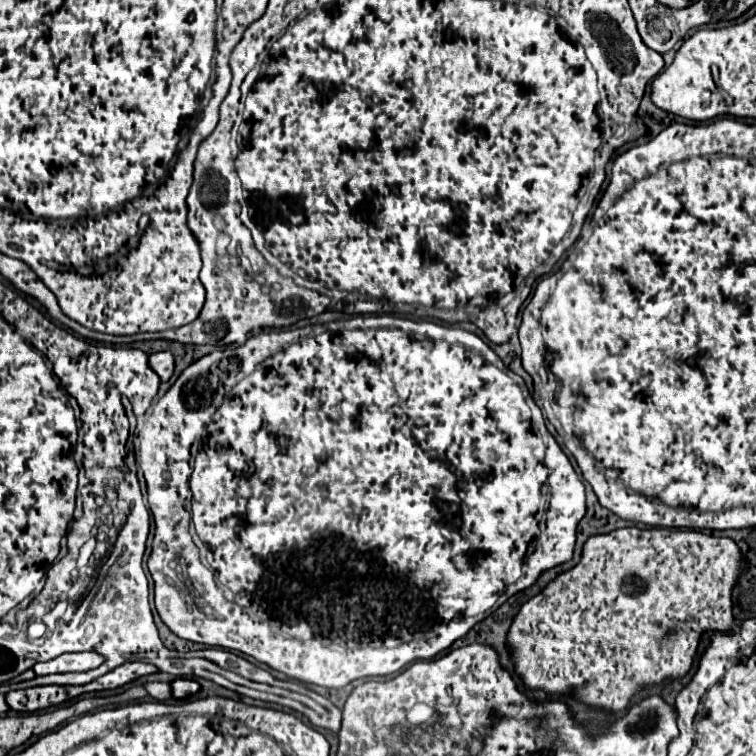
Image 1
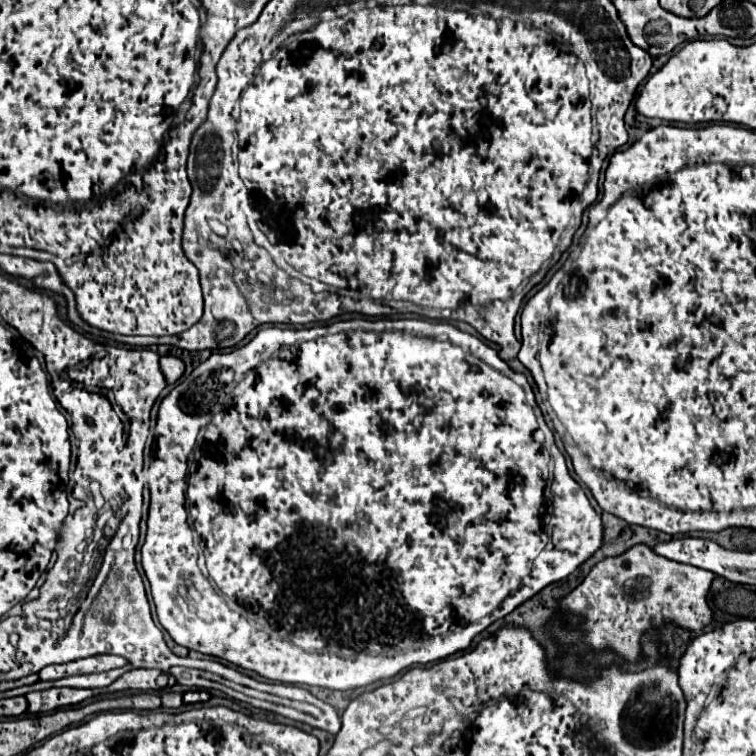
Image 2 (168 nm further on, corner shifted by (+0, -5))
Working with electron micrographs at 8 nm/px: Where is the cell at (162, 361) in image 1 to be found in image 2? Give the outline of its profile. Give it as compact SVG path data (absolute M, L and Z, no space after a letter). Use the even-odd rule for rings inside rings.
M161 357L161 369L169 385L173 385L185 371L185 363L179 357Z

